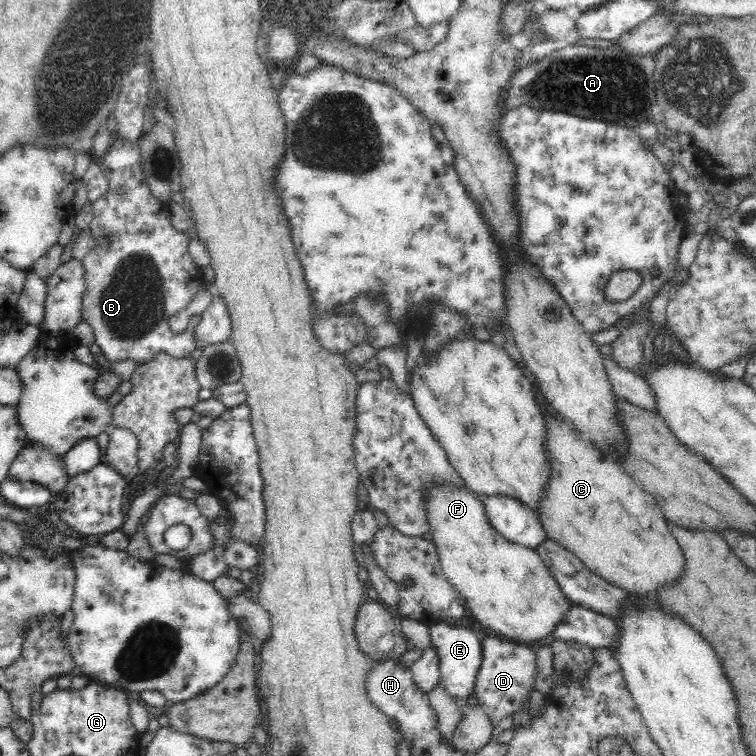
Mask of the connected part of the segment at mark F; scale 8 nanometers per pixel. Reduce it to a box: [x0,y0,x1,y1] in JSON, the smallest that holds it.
[423,483,570,645]

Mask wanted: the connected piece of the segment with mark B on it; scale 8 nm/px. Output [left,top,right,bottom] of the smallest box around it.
[80,138,203,365]

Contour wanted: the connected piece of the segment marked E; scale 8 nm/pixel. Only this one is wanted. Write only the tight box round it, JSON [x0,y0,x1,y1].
[428,623,480,700]

